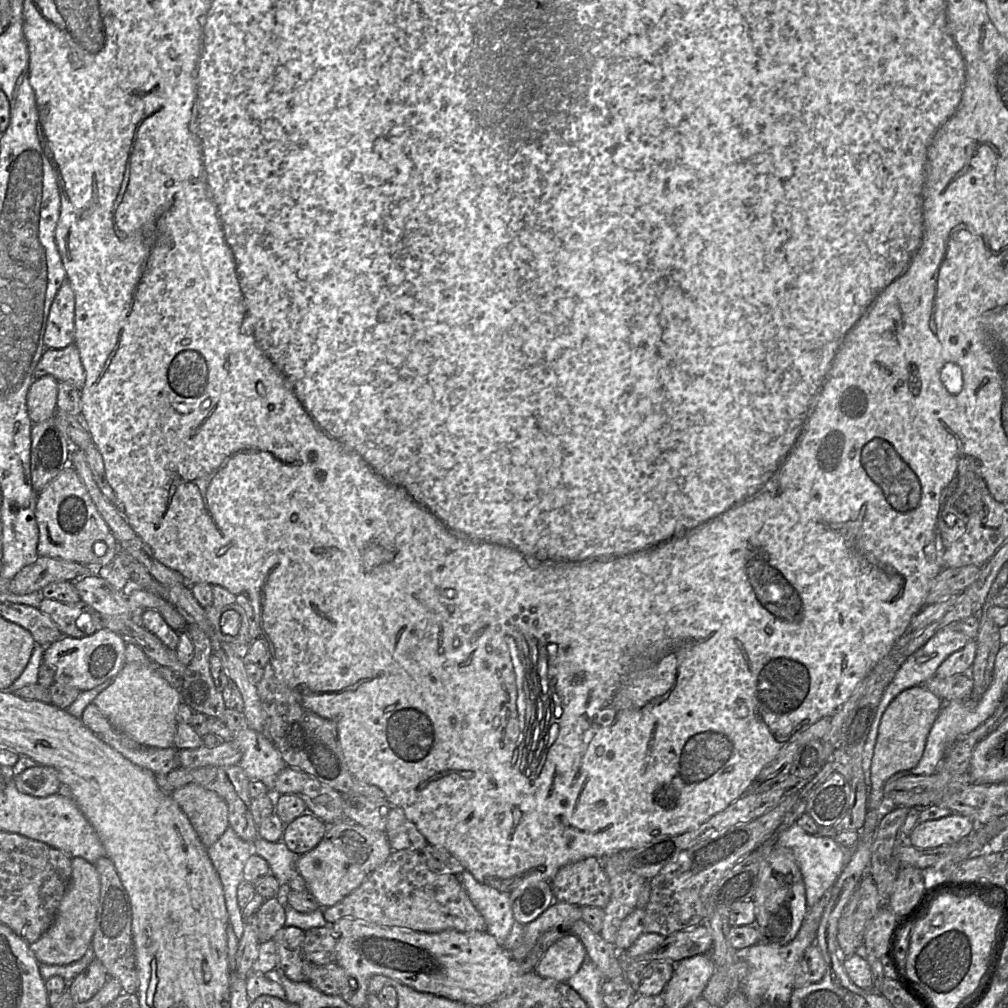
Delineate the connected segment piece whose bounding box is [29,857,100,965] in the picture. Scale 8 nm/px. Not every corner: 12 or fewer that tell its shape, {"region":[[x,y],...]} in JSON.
{"region":[[82,857],[48,930],[39,963],[82,958],[95,931],[100,878]]}

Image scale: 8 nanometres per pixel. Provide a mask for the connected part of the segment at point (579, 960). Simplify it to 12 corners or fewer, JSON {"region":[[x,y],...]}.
{"region":[[567,933],[549,947],[534,971],[567,982],[586,957]]}

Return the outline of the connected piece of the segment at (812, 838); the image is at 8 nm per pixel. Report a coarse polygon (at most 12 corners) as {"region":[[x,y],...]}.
{"region":[[796,822],[777,847],[792,852],[806,903],[834,885],[855,848],[809,834]]}

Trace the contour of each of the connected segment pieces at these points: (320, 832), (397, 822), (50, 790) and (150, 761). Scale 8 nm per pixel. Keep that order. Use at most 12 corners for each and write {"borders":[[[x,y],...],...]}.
{"borders":[[[310,812],[285,826],[282,841],[298,855],[322,840],[328,825]],[[401,807],[391,808],[386,835],[392,851],[429,844]],[[42,765],[11,780],[20,792],[34,797],[57,794],[57,771]],[[99,738],[132,763],[167,775],[179,767],[179,750],[129,749],[114,738]]]}

